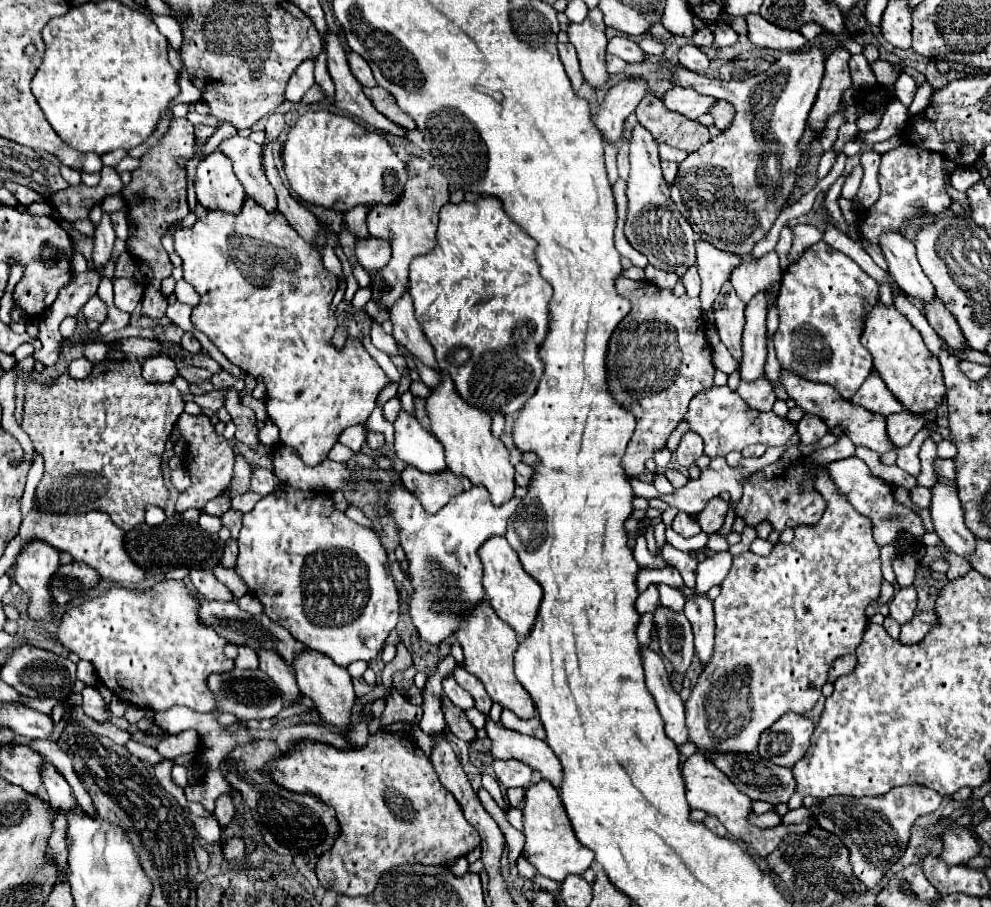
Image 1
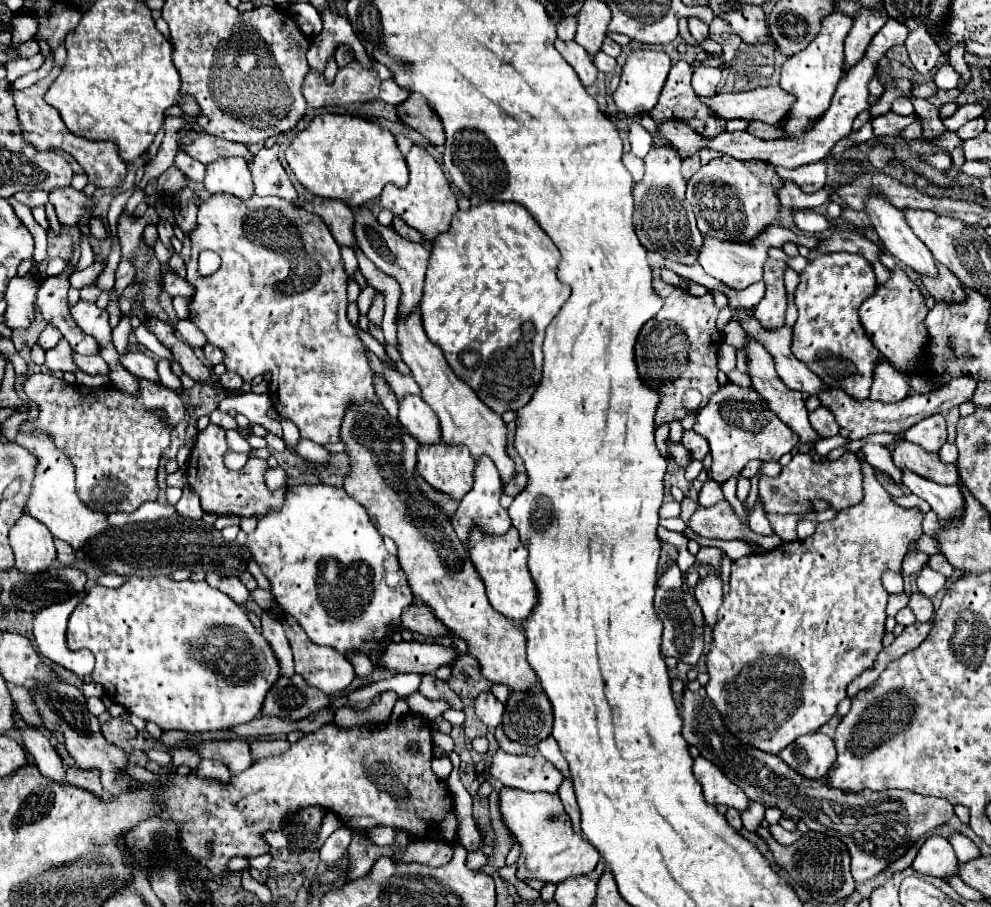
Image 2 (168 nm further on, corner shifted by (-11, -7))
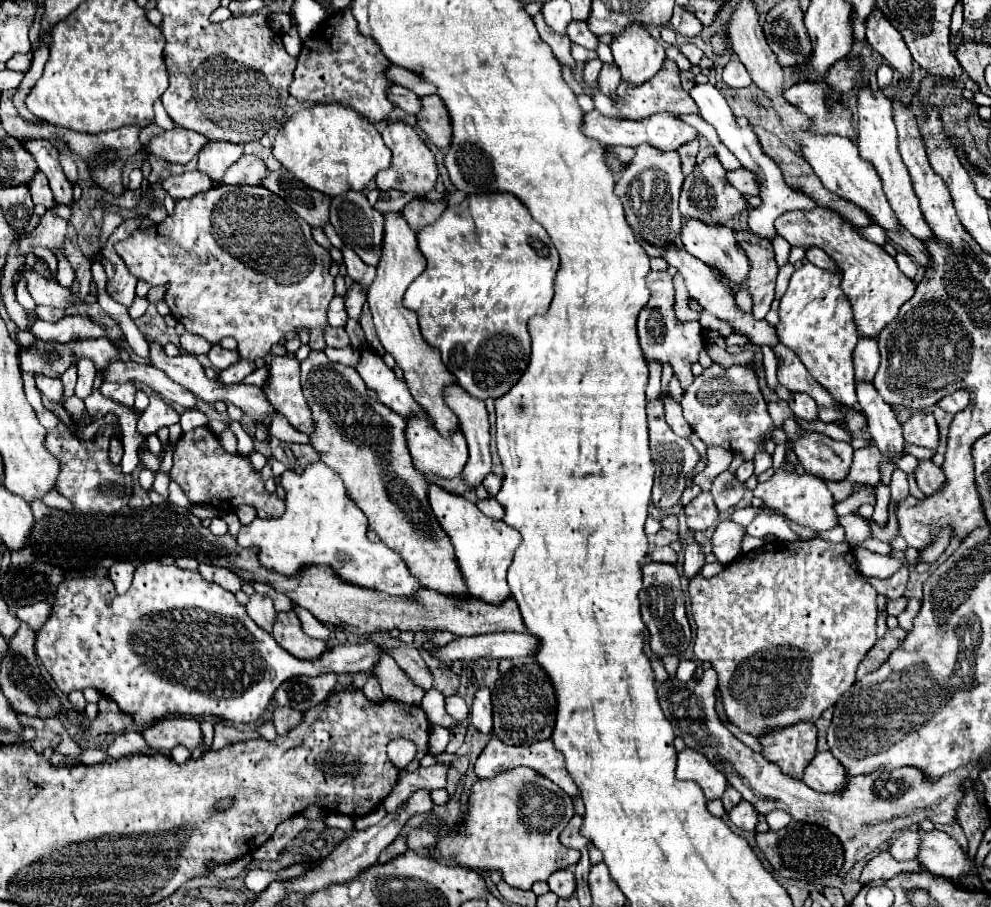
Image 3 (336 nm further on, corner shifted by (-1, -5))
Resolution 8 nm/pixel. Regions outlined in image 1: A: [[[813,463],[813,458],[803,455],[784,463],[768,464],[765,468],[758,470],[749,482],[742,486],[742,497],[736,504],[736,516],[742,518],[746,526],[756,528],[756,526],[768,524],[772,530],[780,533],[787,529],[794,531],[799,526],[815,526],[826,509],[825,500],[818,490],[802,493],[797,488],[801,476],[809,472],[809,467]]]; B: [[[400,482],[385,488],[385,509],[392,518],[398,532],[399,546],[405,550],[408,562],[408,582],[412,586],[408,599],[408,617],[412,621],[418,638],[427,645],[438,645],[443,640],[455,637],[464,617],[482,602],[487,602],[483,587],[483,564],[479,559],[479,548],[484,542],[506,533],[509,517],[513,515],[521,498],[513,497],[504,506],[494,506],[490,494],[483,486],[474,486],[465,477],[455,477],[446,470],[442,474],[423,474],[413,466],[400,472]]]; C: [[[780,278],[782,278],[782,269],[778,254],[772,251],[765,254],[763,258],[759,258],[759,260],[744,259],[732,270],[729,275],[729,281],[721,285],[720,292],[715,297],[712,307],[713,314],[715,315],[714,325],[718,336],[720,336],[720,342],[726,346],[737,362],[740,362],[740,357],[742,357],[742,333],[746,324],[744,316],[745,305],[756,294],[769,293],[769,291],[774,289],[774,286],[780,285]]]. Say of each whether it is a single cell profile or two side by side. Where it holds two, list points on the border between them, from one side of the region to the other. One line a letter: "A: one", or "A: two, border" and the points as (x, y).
A: one
B: two, border (402, 485), (414, 495), (428, 513), (434, 513), (454, 496), (472, 487)
C: two, border (728, 281), (736, 295), (745, 304)

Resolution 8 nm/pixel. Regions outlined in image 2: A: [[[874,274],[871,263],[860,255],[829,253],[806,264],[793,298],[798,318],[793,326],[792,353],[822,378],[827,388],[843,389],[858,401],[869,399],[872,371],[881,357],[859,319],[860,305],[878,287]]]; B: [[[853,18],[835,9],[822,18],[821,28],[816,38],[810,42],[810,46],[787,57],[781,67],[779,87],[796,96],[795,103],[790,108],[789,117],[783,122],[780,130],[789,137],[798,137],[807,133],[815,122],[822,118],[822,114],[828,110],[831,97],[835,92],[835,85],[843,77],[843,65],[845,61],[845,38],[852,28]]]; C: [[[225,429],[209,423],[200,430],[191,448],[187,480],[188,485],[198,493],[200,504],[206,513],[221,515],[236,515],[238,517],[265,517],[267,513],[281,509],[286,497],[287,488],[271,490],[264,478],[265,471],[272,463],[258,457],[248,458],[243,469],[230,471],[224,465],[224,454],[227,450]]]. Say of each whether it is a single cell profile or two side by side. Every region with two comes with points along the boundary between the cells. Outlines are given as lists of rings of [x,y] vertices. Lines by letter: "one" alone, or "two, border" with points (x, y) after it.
A: one
B: one
C: one

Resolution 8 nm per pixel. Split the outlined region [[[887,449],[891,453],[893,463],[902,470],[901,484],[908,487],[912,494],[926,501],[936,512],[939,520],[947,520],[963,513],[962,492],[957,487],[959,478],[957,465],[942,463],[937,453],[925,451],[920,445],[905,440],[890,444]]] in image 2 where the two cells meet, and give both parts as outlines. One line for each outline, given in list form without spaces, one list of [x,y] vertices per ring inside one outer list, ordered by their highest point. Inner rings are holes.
[[[905,440],[890,444],[887,449],[897,467],[911,469],[913,473],[939,485],[957,485],[957,465],[942,463],[937,453],[925,451],[920,445]]]
[[[901,468],[902,485],[911,493],[921,497],[936,512],[939,520],[947,520],[963,513],[962,492],[957,485],[939,485],[913,473],[911,469]]]

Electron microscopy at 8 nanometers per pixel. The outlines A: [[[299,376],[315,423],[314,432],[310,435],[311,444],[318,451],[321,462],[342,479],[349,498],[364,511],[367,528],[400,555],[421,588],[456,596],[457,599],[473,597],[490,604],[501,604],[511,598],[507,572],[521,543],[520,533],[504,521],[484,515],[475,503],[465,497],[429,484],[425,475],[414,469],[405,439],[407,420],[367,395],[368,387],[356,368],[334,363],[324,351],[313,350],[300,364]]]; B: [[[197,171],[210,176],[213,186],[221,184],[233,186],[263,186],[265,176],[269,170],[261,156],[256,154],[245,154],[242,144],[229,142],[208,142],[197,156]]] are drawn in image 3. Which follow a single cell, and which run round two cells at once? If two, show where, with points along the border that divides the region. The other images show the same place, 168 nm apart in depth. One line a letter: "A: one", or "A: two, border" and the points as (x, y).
A: two, border (429, 484), (428, 502), (451, 542), (455, 561), (468, 593), (472, 596)
B: two, border (244, 153), (227, 169), (220, 181), (221, 183)

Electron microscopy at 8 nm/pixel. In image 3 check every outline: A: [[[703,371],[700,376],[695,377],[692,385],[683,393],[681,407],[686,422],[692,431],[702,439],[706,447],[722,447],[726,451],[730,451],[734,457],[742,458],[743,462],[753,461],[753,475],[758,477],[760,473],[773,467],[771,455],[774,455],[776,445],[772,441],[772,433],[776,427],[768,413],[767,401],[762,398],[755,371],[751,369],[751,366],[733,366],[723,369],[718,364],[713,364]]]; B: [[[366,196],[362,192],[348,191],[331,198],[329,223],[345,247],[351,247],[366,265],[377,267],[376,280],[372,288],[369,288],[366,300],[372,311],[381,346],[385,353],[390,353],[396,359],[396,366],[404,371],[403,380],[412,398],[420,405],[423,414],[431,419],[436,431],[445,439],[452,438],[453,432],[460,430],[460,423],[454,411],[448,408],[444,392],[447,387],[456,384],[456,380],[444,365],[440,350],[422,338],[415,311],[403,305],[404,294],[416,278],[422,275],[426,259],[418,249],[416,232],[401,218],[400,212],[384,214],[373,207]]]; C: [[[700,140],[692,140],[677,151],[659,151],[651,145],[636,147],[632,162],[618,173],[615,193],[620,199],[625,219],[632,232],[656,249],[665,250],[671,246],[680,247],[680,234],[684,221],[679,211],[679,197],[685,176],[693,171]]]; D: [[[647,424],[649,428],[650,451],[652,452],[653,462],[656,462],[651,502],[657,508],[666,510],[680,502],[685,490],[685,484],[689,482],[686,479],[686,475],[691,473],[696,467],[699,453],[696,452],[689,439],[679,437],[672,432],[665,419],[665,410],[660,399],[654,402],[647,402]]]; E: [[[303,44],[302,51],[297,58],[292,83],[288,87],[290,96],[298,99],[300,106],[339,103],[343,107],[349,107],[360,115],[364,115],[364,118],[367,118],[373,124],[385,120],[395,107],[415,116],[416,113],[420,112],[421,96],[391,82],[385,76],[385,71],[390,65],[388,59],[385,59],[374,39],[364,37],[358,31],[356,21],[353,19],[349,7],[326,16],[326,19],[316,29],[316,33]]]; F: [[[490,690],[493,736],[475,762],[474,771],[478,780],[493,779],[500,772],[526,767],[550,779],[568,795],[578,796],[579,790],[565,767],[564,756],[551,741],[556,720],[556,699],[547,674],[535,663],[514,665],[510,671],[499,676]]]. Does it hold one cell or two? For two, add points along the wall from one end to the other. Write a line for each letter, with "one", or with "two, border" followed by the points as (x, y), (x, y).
A: two, border (770, 456), (760, 446), (753, 456), (753, 460)
B: two, border (385, 214), (383, 237), (380, 242), (380, 259), (376, 264), (377, 266)
C: two, border (677, 149), (680, 170), (684, 176)
D: one
E: two, border (391, 82), (386, 89), (386, 96), (395, 106)
F: two, border (493, 736), (507, 744), (528, 744), (537, 740), (550, 739)

